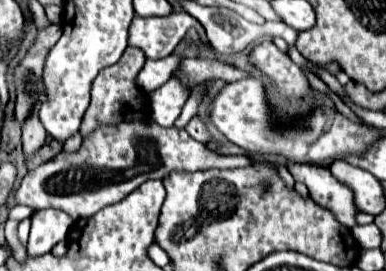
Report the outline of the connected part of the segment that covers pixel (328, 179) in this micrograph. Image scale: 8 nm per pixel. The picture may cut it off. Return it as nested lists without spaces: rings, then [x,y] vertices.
[[[292,160],[286,162],[286,168],[290,170],[290,174],[294,176],[296,182],[306,184],[306,188],[310,190],[310,198],[326,208],[332,210],[334,218],[348,228],[354,228],[354,216],[356,216],[356,206],[354,206],[354,198],[352,198],[352,190],[344,184],[340,184],[332,172],[326,166],[318,166],[318,164],[296,164]]]

